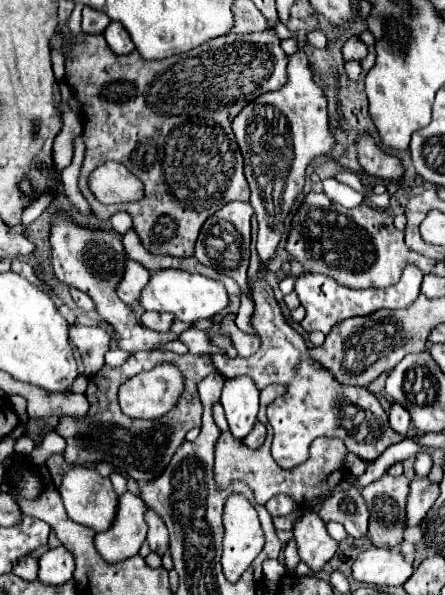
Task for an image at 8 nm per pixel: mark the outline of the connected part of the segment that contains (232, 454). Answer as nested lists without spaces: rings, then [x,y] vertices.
[[[272,384],[268,388],[262,390],[260,394],[260,412],[258,412],[258,420],[267,427],[267,436],[264,444],[258,448],[258,450],[250,450],[250,448],[244,448],[242,442],[234,442],[234,438],[228,434],[222,434],[218,438],[218,444],[216,444],[216,464],[214,464],[214,472],[216,472],[216,482],[218,486],[228,486],[230,482],[234,480],[242,480],[246,482],[252,490],[254,490],[254,496],[256,496],[256,502],[258,504],[266,504],[270,498],[278,496],[278,494],[286,494],[290,498],[294,498],[296,504],[306,504],[306,502],[312,502],[324,494],[330,494],[338,482],[330,480],[330,476],[338,470],[344,468],[344,460],[346,460],[346,446],[344,442],[340,442],[338,438],[316,438],[312,444],[310,444],[310,456],[306,462],[290,468],[290,470],[282,470],[278,468],[278,464],[274,462],[274,458],[270,456],[270,444],[273,439],[273,429],[268,423],[266,409],[268,404],[276,398],[276,396],[282,396],[286,392],[286,388],[282,384]]]

